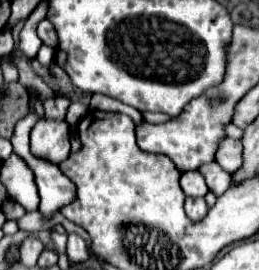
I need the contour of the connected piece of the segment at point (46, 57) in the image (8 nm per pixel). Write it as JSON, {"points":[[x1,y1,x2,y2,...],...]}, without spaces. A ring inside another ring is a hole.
{"points":[[43,44,43,46,41,46,41,50,39,50,39,54,37,54,37,60,39,60,39,64,41,64,43,68,51,70,51,64,55,62,55,50]]}

